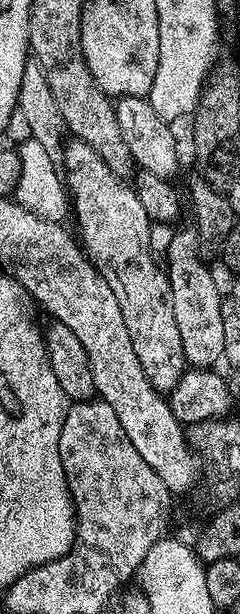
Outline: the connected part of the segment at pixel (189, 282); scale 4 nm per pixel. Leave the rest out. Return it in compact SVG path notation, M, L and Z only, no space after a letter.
M193 226L182 228L170 240L166 248L164 271L172 286L172 311L180 326L180 343L184 346L184 358L190 368L213 369L224 354L224 318L222 317L223 293L212 273L201 260L203 249L198 243L198 230Z

